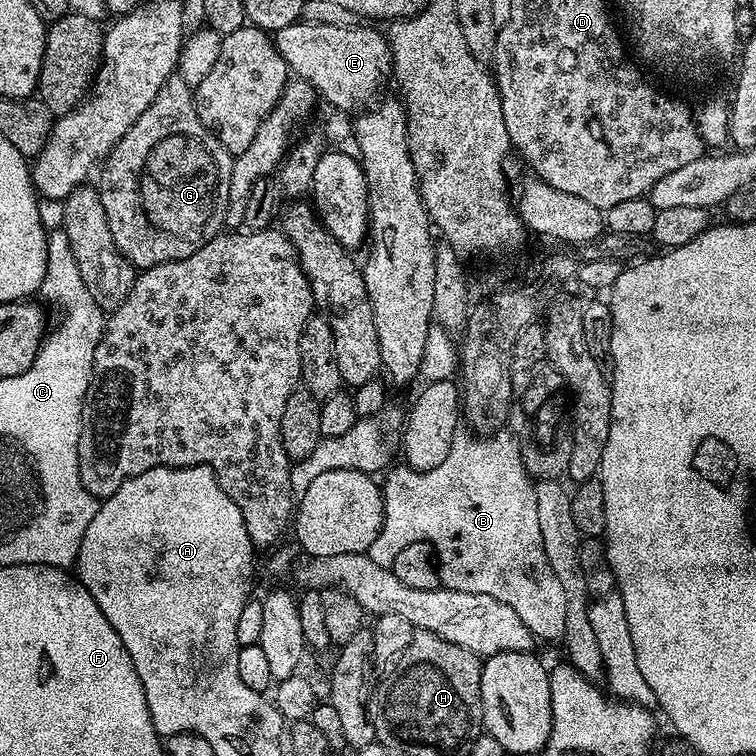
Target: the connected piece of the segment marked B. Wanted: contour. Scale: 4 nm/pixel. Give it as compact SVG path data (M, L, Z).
M457 430L453 434L452 439L447 441L444 460L435 464L430 470L416 472L403 462L397 463L397 468L392 466L387 469L386 475L383 477L385 480L382 480L384 494L382 530L378 530L378 538L374 538L374 542L370 542L366 554L371 560L378 562L378 566L391 568L394 558L398 558L398 553L405 546L410 546L410 542L432 544L437 554L441 557L448 556L448 564L446 560L446 586L450 590L462 590L470 594L490 594L490 598L498 598L498 602L506 602L506 606L510 606L510 610L514 610L514 614L518 614L518 618L522 618L522 622L526 622L533 637L540 639L541 636L544 640L559 641L564 635L564 627L566 626L566 590L558 583L558 578L554 578L554 570L550 570L550 562L546 562L546 550L542 550L542 530L538 530L538 498L534 498L536 486L522 462L521 441L516 440L515 434L508 432L509 430L499 430L493 432L492 435L479 435L468 430L465 431Z

